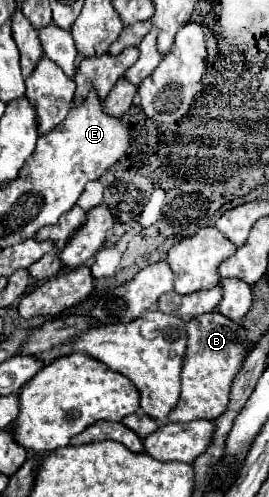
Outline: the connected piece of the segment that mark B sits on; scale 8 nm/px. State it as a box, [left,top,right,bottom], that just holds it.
[170,310,252,422]

